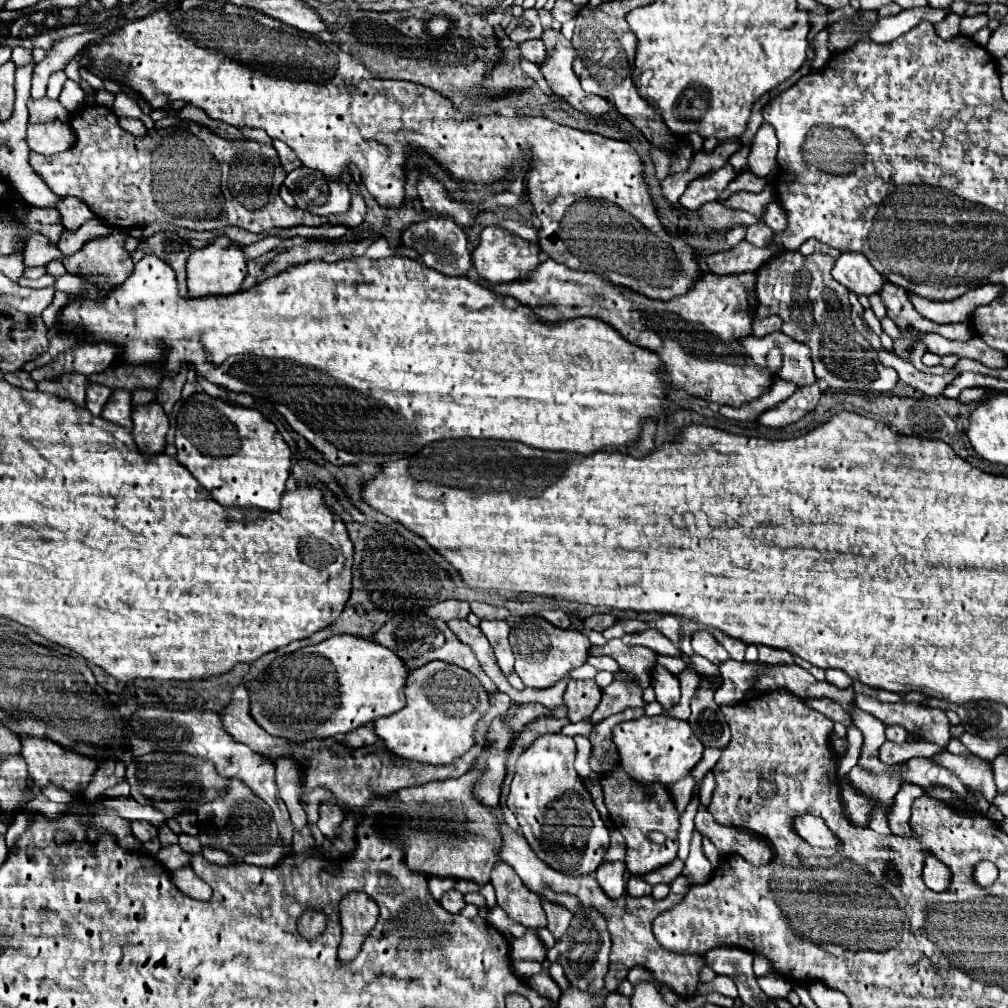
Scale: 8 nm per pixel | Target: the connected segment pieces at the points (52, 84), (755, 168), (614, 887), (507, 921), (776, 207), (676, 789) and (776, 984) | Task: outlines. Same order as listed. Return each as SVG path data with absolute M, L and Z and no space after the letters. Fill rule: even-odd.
M63 70L57 71L52 74L48 80L46 96L52 100L56 100L67 80Z
M763 122L751 144L749 170L755 176L765 178L775 168L775 164L777 164L777 136L773 126Z
M607 862L607 864L601 864L601 868L595 872L595 878L597 878L601 890L609 898L617 900L625 894L623 874L625 874L625 864L623 862Z
M495 906L491 912L487 912L487 920L499 930L499 932L511 932L515 938L519 938L521 934L525 934L525 926L521 926L519 922L511 920L505 910L501 906Z
M771 202L761 218L773 232L783 232L787 228L787 216L785 216L785 210L779 202Z
M685 776L685 778L681 778L677 784L671 784L671 786L669 786L671 798L673 798L675 808L677 808L679 814L683 814L683 812L685 812L685 806L691 802L693 788L695 788L693 776Z
M774 973L758 978L761 990L770 998L787 997L792 990L792 983L787 978Z

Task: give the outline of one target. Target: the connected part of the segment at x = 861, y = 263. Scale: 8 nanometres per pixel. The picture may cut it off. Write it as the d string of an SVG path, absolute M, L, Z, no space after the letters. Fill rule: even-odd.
M843 252L837 258L833 278L857 296L877 294L881 290L881 284L885 284L885 278L869 264L863 254L857 252Z

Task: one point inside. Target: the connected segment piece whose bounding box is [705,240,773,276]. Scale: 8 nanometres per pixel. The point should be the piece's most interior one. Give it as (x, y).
(744, 258)

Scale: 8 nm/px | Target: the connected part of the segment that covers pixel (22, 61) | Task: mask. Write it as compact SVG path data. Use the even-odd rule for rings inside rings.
M13 48L13 58L11 58L17 66L25 66L29 62L33 62L33 56L27 48Z

